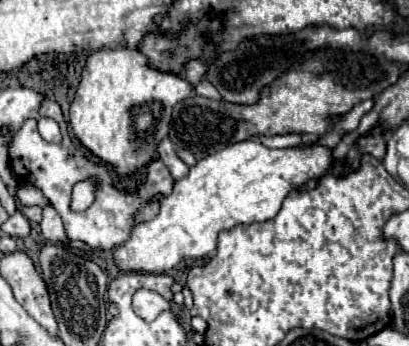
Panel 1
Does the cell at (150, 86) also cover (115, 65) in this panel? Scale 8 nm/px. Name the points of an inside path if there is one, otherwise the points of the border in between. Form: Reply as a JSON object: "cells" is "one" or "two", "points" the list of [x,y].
{"cells":"one","points":[[128,88]]}

